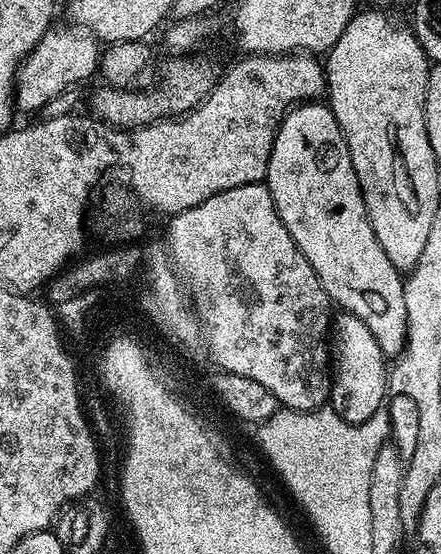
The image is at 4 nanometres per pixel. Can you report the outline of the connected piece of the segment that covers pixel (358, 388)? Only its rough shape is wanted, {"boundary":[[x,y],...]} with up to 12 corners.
{"boundary":[[355,315],[331,331],[332,411],[351,424],[382,409],[387,358]]}

